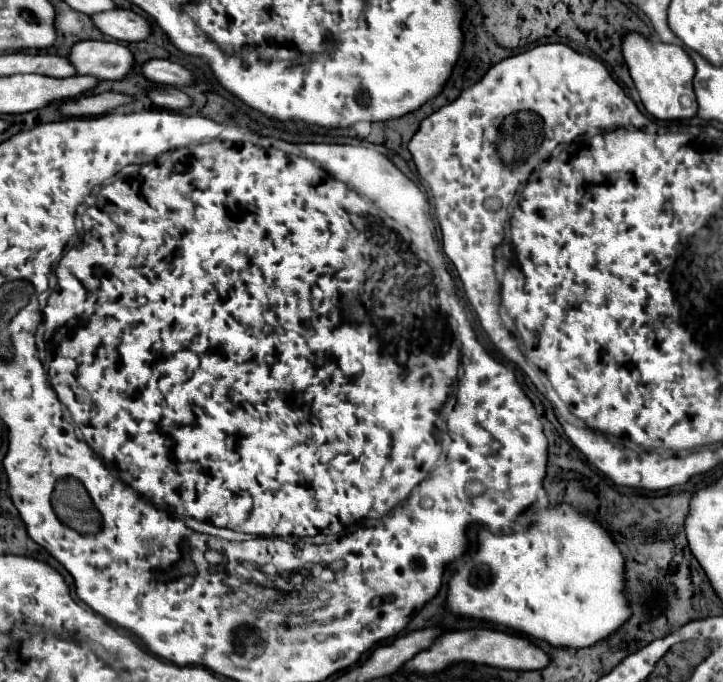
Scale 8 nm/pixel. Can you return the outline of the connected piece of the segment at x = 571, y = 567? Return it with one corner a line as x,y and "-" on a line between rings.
570,505
552,507
528,531
514,535
480,531
478,553
450,579
448,609
506,625
556,647
590,647
630,617
624,597
624,559
610,533
592,517

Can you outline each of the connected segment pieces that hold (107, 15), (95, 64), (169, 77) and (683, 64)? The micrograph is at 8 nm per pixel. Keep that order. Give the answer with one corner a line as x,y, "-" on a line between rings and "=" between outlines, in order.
110,9
90,17
94,27
108,37
146,37
150,35
150,25
146,19
130,9
=
78,41
72,45
68,61
78,75
100,79
122,79
134,67
128,47
116,41
=
150,59
140,65
140,73
158,85
190,85
194,81
192,73
182,65
166,61
166,59
=
630,31
622,37
622,57
628,65
634,87
640,93
642,105
652,117
660,121
674,121
674,119
690,119
696,115
698,105
692,89
692,77
696,69
692,59
682,47
654,43
642,33

